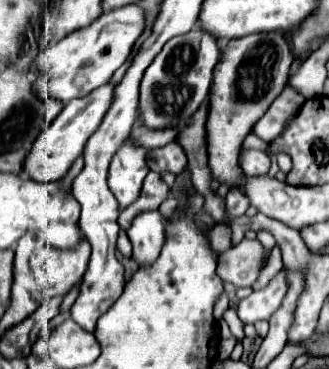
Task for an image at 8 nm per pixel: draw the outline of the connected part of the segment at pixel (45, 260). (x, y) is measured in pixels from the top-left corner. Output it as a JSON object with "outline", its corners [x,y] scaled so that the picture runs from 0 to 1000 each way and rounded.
{"outline":[[[258,648],[240,659],[246,664],[228,669],[228,680],[204,680],[140,661],[122,669],[112,653],[112,675],[100,680],[88,718],[119,783],[143,810],[210,794],[216,778],[258,745],[277,696],[277,664]]]}

